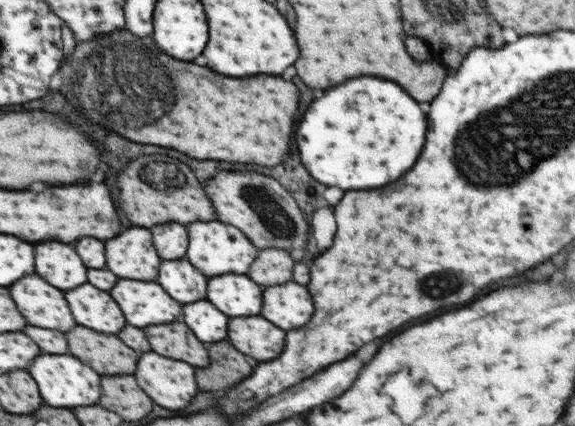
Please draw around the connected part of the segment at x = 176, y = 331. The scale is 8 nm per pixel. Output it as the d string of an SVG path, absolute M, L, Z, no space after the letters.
M181 322L157 324L157 326L153 324L149 328L143 328L143 332L147 334L151 350L161 356L183 360L191 366L209 364L209 356L203 342L199 342L193 336L193 332L189 332L189 328Z

